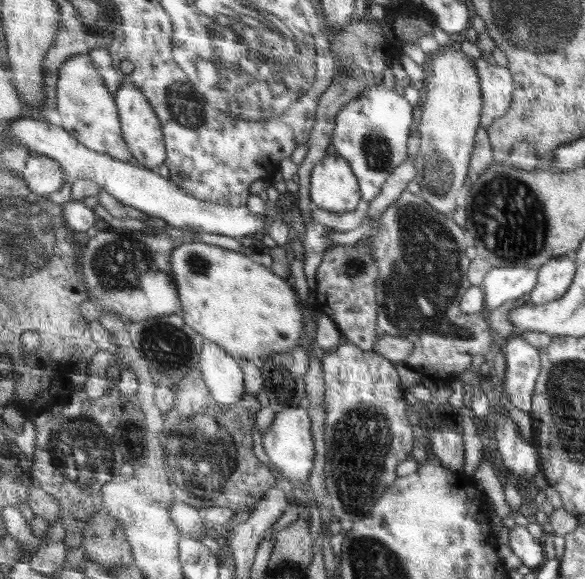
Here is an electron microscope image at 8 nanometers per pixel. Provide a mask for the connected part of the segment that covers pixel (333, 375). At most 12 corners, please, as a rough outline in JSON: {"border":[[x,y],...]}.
{"border":[[321,354],[325,486],[360,520],[415,441],[387,357]]}

